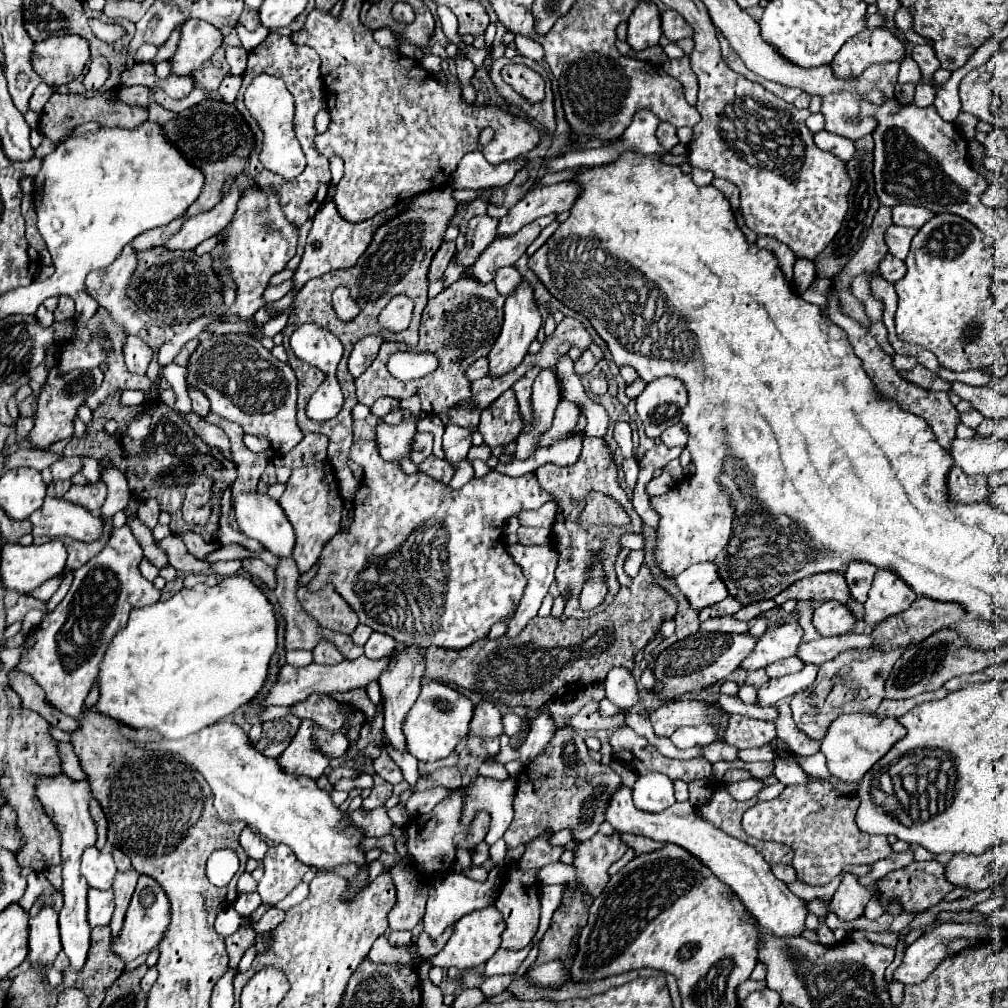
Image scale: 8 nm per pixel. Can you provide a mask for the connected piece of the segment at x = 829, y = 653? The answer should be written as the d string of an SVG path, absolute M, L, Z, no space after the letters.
M846 633L838 637L822 637L818 641L800 643L798 657L804 663L816 663L822 665L824 661L834 659L838 653L844 653L846 649L864 649L870 647L870 635L864 633Z

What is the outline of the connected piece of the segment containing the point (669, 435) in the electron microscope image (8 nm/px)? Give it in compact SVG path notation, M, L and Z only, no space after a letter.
M676 423L674 427L668 427L662 435L660 435L662 443L668 447L686 447L688 441L688 433L686 433L686 425Z

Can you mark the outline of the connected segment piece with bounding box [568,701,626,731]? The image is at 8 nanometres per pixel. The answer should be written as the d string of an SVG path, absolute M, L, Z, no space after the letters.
M592 701L592 703L584 705L578 711L578 715L574 715L570 719L568 725L572 725L576 731L590 731L590 729L592 731L600 731L600 729L614 731L614 729L618 729L618 725L626 725L626 715L624 713L618 713L614 717L602 717L598 713L598 703Z

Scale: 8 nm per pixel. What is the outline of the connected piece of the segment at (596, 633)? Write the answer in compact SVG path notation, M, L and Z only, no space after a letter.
M642 563L640 571L632 579L632 583L628 587L622 587L620 593L616 595L614 603L594 617L560 621L554 617L540 619L536 615L534 619L530 619L526 629L514 639L508 639L508 637L498 637L494 641L482 639L482 641L478 641L478 643L474 643L462 651L448 651L448 649L438 649L438 647L424 649L426 671L424 671L422 679L424 681L428 679L428 681L440 681L440 683L454 683L462 689L476 691L484 699L490 699L490 701L498 699L498 701L508 703L508 705L522 705L522 707L538 709L544 703L548 703L550 699L558 699L558 697L574 693L580 687L588 687L590 683L604 681L606 673L612 667L626 667L628 671L632 671L636 653L652 637L656 637L660 633L660 625L664 621L674 619L676 611L678 611L678 601L654 581L650 567Z

